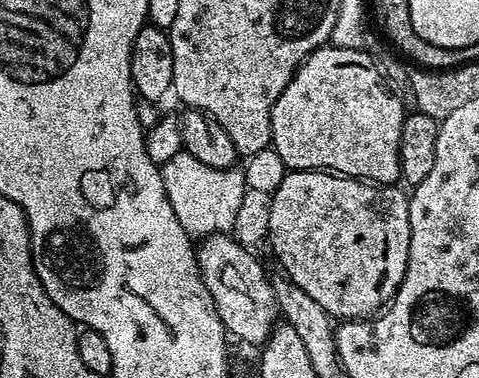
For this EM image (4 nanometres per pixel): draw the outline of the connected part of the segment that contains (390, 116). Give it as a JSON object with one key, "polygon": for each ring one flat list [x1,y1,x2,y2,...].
{"polygon":[[327,44,312,51,308,57,300,63,298,71,288,80,284,92,276,100,276,104,270,110,272,128,270,129,270,141,273,150,277,152,283,161,287,171,292,170,324,170,333,172,339,176,365,180,371,184,394,184,400,178,400,128,404,117,402,102,394,94,386,91,386,86,382,83,382,74,374,67,372,59,366,55,365,49,353,50,352,48,340,48,333,44]]}

